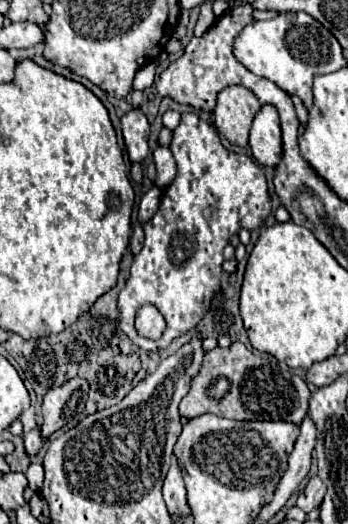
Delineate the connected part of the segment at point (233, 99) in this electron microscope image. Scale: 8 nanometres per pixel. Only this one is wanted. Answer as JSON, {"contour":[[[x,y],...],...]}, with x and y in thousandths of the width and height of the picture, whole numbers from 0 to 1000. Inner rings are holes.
{"contour":[[[652,164],[624,179],[624,202],[612,210],[618,244],[681,279],[704,279],[716,263],[716,240],[744,210],[739,183],[704,164]]]}

